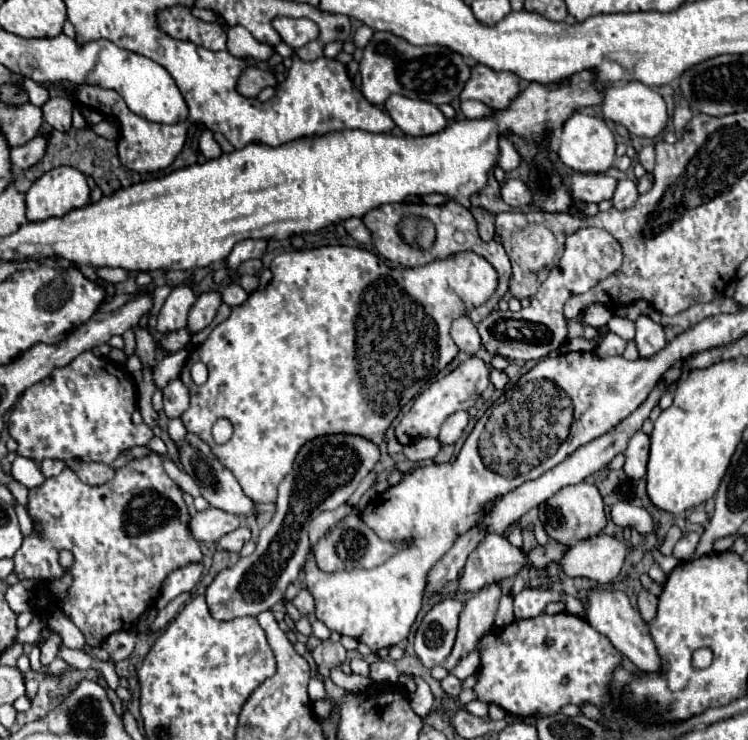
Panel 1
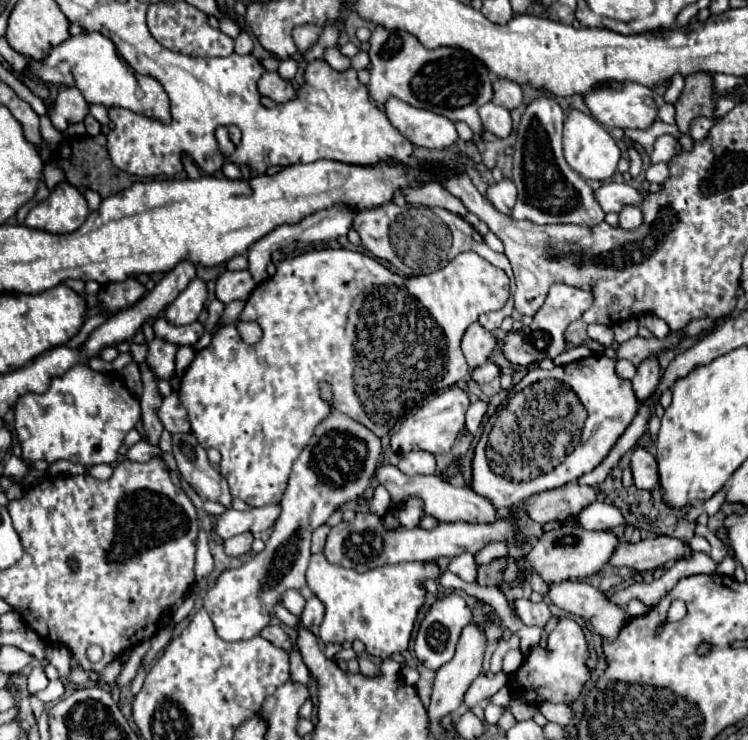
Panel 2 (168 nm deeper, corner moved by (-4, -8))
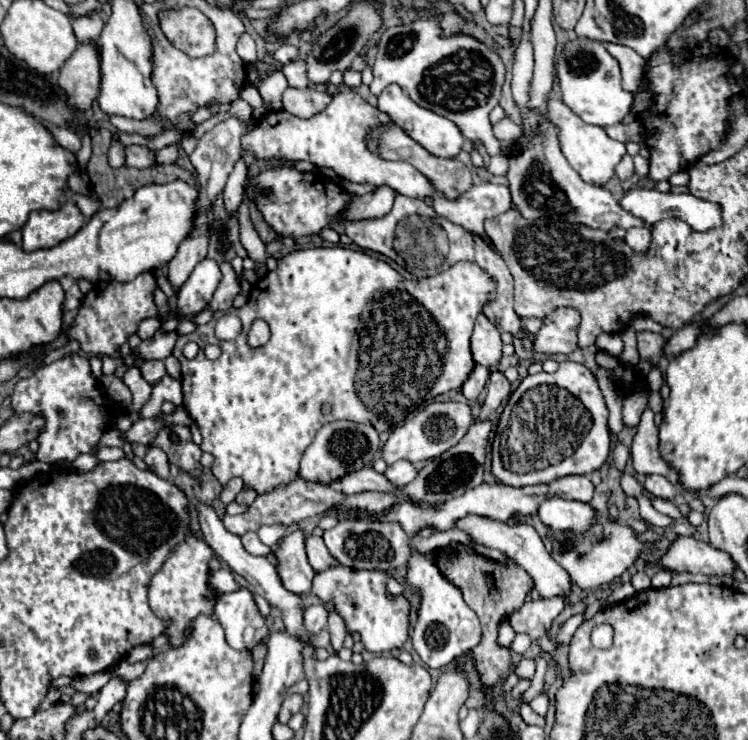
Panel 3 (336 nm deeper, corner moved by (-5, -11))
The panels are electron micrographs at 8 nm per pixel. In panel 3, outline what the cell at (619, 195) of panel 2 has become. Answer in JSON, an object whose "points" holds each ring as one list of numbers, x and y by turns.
{"points":[[630,190,628,194,624,194,620,198,620,206,624,210,628,210,630,214,642,218,648,224,654,224,654,222,658,222,662,218,680,218,696,232,706,232,706,230,718,228,722,224,722,212,720,212,718,204,702,200,702,198,696,198,690,192,682,192,682,194,668,192,668,194,662,194,658,190]]}

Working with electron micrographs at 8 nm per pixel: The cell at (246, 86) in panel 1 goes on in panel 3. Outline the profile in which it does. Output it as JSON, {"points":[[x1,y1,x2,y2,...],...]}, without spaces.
{"points":[[286,88,284,96,282,96,282,104,284,110,298,116,298,118,312,118,316,114,320,114,328,104,330,104,332,96,314,88]]}

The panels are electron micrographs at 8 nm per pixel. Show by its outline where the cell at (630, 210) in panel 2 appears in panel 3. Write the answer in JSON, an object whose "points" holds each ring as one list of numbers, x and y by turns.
{"points":[[630,228,624,240,632,250,646,254,650,250,650,228]]}

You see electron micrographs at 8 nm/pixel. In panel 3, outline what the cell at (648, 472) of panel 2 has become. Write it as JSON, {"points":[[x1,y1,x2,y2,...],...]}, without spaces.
{"points":[[658,474,646,476,644,488,646,488,652,496,656,496,656,498,666,498,666,500,672,500,672,498,678,494,678,490,676,490,664,476,658,476]]}

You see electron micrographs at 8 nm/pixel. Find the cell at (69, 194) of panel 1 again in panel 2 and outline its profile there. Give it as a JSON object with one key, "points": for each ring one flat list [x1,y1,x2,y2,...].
{"points":[[61,181,45,201,27,213,25,225,49,233,71,233,83,225,87,213,89,209,83,193,79,193,71,183]]}

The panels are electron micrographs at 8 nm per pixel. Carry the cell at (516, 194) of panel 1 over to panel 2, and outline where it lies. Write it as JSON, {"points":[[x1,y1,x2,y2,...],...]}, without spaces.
{"points":[[503,179,499,183,495,183,493,187,487,189,487,199,493,203,493,207,501,213,509,213,515,203,517,203,517,189,515,183,509,179]]}

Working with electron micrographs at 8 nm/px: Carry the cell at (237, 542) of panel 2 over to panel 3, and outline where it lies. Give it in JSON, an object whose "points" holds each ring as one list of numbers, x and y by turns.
{"points":[[246,532,242,536,242,544,244,544,244,550,248,554,252,554,252,556,268,556,272,552,270,546,266,546,266,544,260,542,260,538,258,538,256,532]]}

